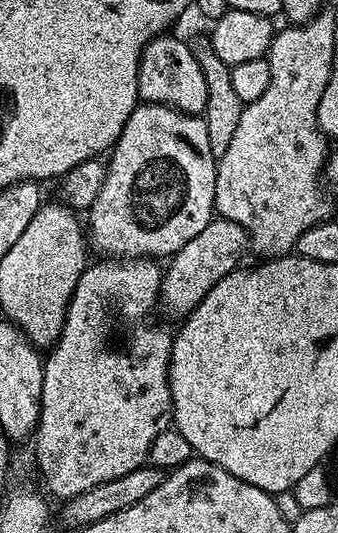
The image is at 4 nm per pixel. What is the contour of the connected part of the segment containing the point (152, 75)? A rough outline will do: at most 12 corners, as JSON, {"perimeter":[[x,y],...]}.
{"perimeter":[[154,37],[138,68],[147,105],[205,114],[208,83],[189,44]]}

